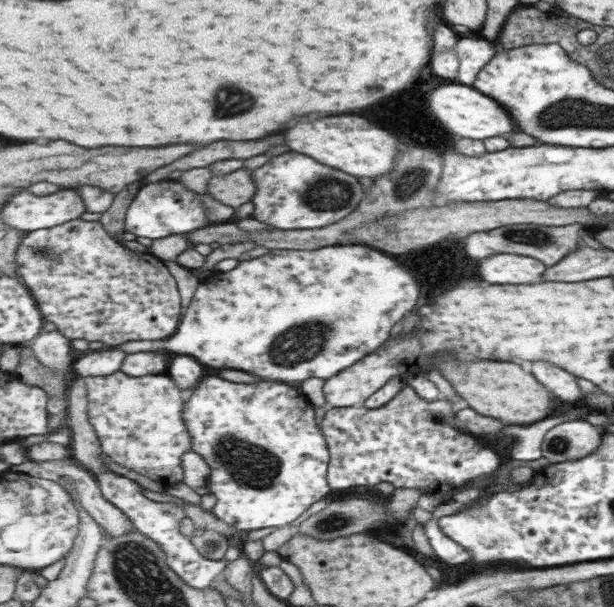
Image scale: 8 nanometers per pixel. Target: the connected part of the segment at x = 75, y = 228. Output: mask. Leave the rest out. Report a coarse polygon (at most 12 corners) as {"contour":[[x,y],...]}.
{"contour":[[78,219],[29,232],[20,276],[71,340],[168,340],[179,281]]}

